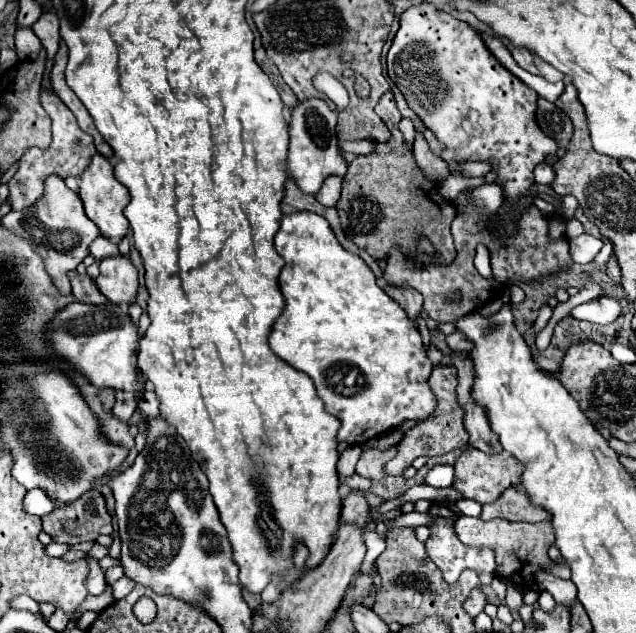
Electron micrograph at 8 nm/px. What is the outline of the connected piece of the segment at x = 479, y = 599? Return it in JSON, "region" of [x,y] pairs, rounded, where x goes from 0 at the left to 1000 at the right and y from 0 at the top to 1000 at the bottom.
{"region":[[[752,924],[752,927],[745,927],[745,934],[739,934],[736,946],[730,949],[730,962],[733,962],[733,968],[736,968],[739,975],[748,975],[748,972],[761,962],[764,953],[767,953],[767,946],[764,946],[758,927]]]}

